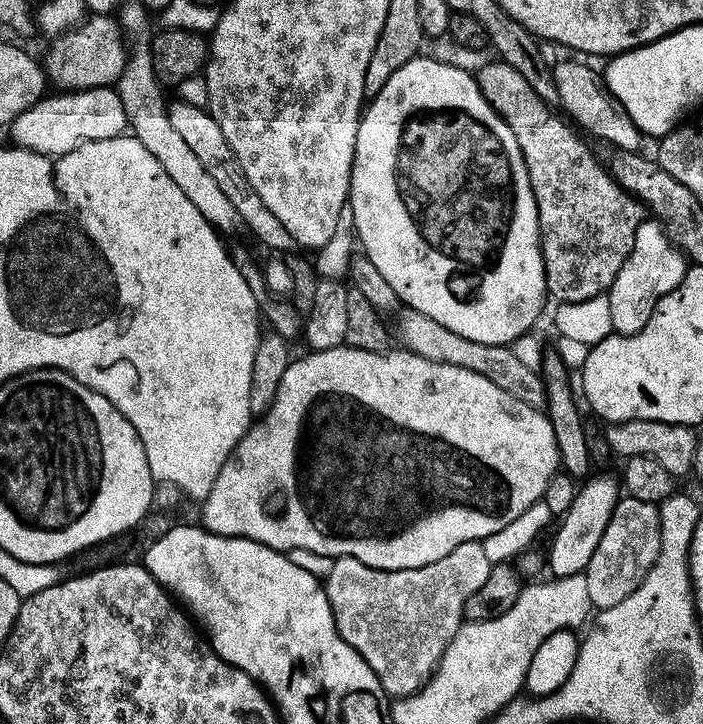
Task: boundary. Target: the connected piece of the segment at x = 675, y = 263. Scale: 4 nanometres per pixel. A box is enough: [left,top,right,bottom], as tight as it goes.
[606,218,687,336]

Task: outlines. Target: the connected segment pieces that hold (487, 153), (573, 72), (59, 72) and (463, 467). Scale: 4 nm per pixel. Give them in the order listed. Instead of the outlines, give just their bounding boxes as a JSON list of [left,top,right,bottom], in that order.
[[348,55,546,345],[551,59,642,153],[42,15,129,90],[202,346,560,572]]

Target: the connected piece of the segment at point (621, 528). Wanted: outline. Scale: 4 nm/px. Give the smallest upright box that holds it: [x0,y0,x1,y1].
[582,494,661,608]

